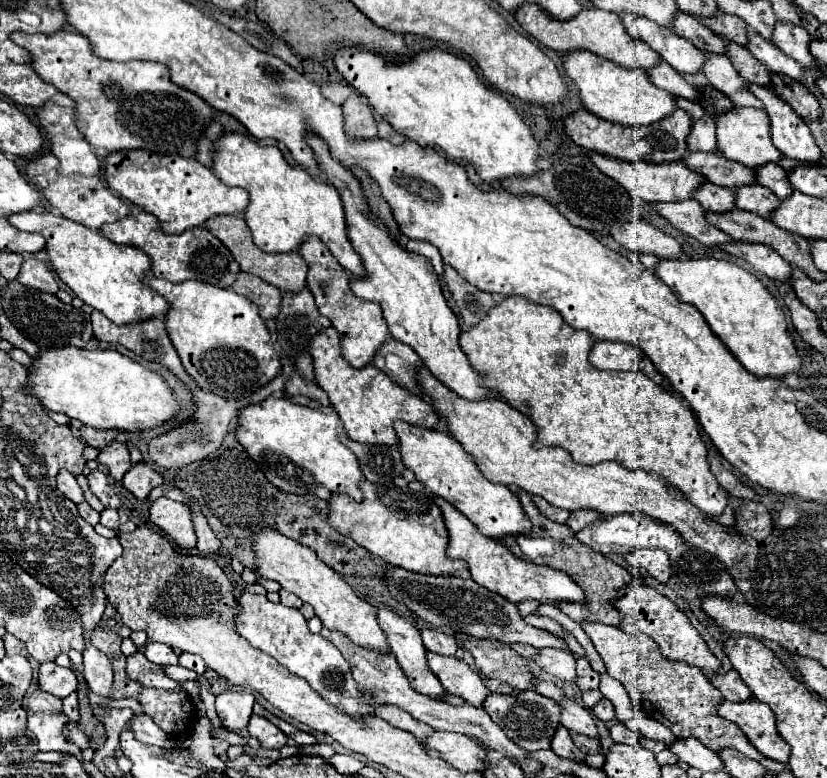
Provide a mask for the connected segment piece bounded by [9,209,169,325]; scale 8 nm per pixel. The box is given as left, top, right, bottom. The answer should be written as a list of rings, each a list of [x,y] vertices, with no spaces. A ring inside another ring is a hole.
[[[23,211],[11,213],[9,223],[21,231],[37,231],[45,237],[45,251],[51,267],[59,279],[87,305],[101,311],[117,325],[145,321],[149,317],[163,317],[169,309],[167,301],[143,285],[143,277],[151,269],[149,257],[133,245],[117,245],[97,231],[91,231],[79,223],[73,223],[51,211]]]

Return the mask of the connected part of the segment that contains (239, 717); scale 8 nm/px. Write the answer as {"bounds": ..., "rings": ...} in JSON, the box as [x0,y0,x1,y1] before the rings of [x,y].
{"bounds":[215,691,255,731],"rings":[[[223,691],[215,697],[217,715],[223,721],[223,725],[231,731],[243,729],[249,723],[249,717],[253,713],[255,697],[247,691]]]}

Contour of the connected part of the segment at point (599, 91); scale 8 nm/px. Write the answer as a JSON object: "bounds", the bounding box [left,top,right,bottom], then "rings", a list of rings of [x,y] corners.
{"bounds":[563,49,675,125],"rings":[[[575,49],[563,55],[563,67],[579,91],[579,99],[587,111],[621,125],[649,125],[667,117],[675,109],[675,97],[663,89],[653,87],[641,69],[625,69],[609,59],[593,55],[585,49]]]}

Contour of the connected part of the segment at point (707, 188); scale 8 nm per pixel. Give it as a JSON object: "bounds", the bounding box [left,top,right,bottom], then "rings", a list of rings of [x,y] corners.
{"bounds":[693,181,735,213],"rings":[[[705,181],[695,193],[693,197],[701,203],[701,207],[705,211],[715,211],[715,213],[725,213],[727,209],[735,207],[735,197],[731,189],[717,189],[717,185],[709,185],[709,181]]]}

